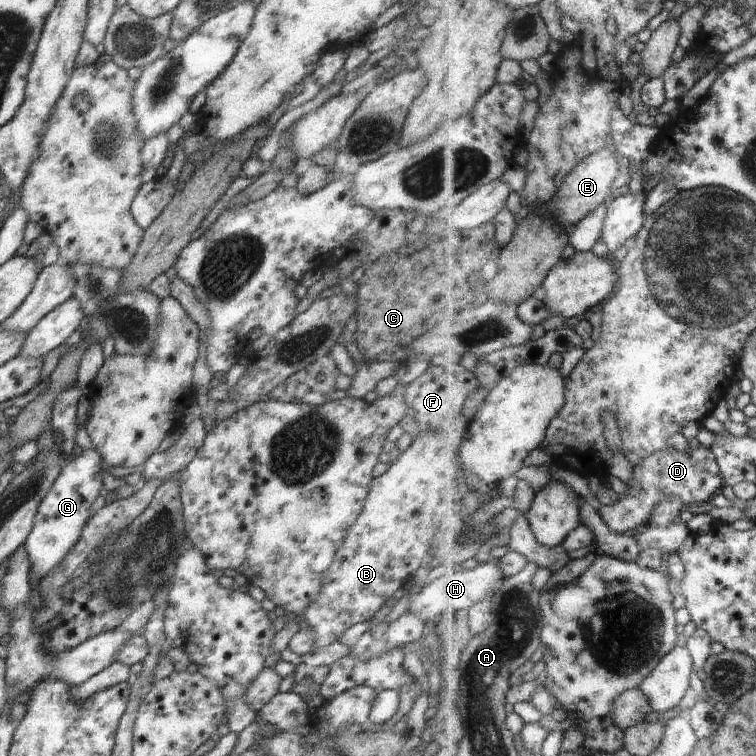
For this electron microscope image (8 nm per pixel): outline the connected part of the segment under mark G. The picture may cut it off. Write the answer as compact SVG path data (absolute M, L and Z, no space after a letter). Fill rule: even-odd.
M93 448L93 450L81 450L80 456L74 456L70 461L64 461L64 464L61 466L60 474L58 475L58 478L54 481L54 484L50 487L50 490L48 491L48 494L42 499L42 502L40 503L40 506L38 507L38 512L36 513L36 516L34 517L34 524L32 527L32 530L30 531L30 534L28 535L28 538L25 540L25 549L27 550L29 560L32 565L35 566L38 574L40 574L41 578L48 574L52 569L56 568L58 565L61 564L61 560L68 554L69 550L73 548L73 546L78 542L78 539L80 538L82 529L84 528L84 525L88 522L88 517L90 514L90 506L92 506L92 503L98 498L98 493L100 492L100 488L102 488L102 477L101 473L103 471L102 467L100 467L98 464L100 462L101 454Z

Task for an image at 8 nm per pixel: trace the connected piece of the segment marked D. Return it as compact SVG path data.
M688 445L684 450L670 447L654 454L639 467L634 467L634 477L629 486L634 490L640 490L640 494L634 492L634 495L623 496L620 503L612 506L603 504L600 512L614 533L636 533L646 528L654 508L662 500L668 500L668 496L681 499L684 506L704 504L721 493L725 485L721 464L718 462L717 454L710 447L700 445L692 448Z

